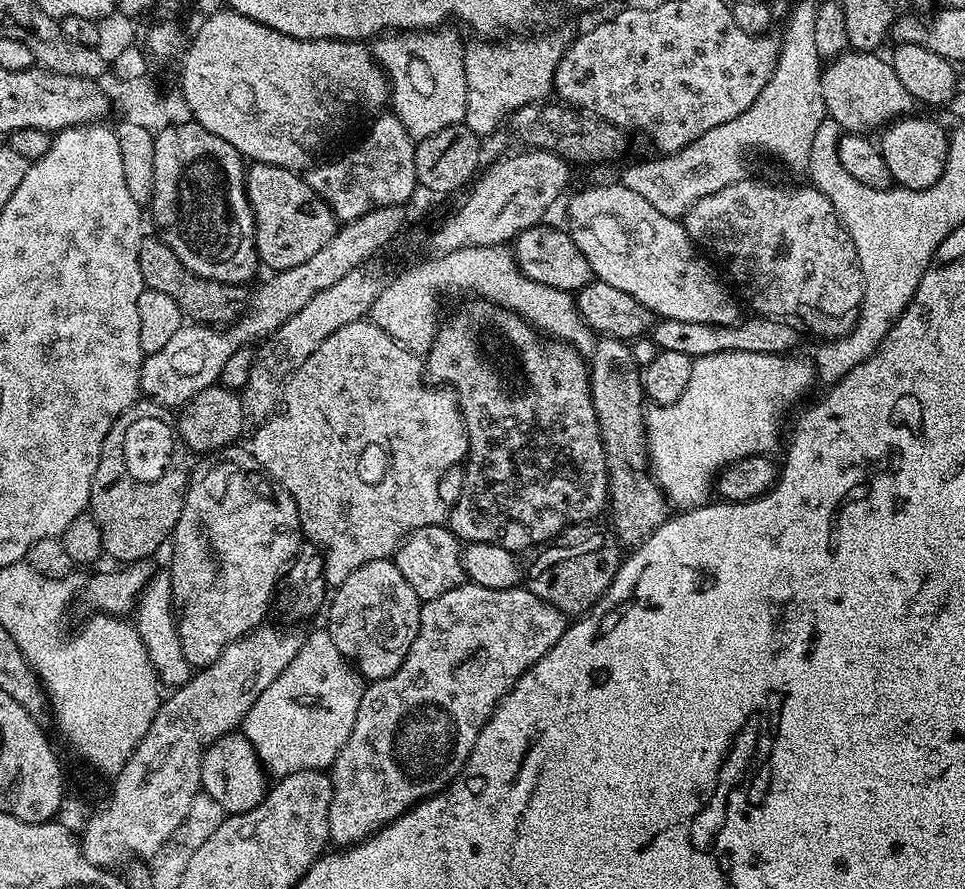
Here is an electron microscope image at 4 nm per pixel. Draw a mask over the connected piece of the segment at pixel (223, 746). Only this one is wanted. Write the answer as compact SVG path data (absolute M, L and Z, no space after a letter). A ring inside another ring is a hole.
M243 731L228 732L204 751L200 787L205 797L208 795L218 807L225 808L223 811L228 814L254 810L254 806L264 801L270 780L254 746L250 746Z

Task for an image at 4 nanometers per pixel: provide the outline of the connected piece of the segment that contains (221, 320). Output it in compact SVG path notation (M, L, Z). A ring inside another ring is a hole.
M145 238L142 250L138 254L138 266L142 270L142 282L145 288L153 288L178 302L181 317L189 321L211 326L227 326L239 319L246 311L250 292L239 284L223 284L210 278L194 274L159 238Z

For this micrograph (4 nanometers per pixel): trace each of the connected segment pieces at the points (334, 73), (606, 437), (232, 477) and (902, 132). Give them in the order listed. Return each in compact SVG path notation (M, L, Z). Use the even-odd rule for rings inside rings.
M227 6L218 14L205 16L199 22L201 24L197 26L192 41L190 39L187 41L182 52L184 69L180 72L179 91L186 102L189 103L193 121L201 124L206 130L210 130L210 134L218 134L218 138L226 138L226 142L230 142L230 146L234 146L234 150L238 150L241 156L249 161L257 164L273 164L279 168L293 170L307 169L313 163L312 152L318 151L335 134L336 127L347 116L352 116L355 112L372 112L371 114L376 114L389 103L390 85L388 78L367 43L359 40L303 40L302 38L290 38L290 34L270 30L270 26L262 26L262 22L254 22L250 17L233 12Z
M606 336L597 339L590 350L588 381L608 463L608 491L613 524L611 527L617 541L624 546L642 543L670 515L670 501L656 485L650 471L648 433L644 431L646 397L641 371L641 365L634 362L631 347L623 340Z
M229 446L223 449L215 457L215 460L217 460L213 468L204 468L201 472L193 471L191 473L188 488L184 493L182 512L170 537L170 548L172 544L172 568L170 567L170 575L172 577L172 607L176 613L176 633L180 639L182 654L188 660L188 663L197 669L202 669L207 664L213 664L218 658L218 654L222 654L222 650L226 650L226 646L230 646L230 642L242 638L247 632L252 632L258 625L265 623L267 616L264 615L268 612L268 604L273 603L274 600L274 596L269 594L268 588L276 592L281 576L289 567L289 563L282 562L278 566L278 570L274 570L274 577L278 580L272 580L272 556L268 556L268 540L280 540L280 536L276 536L276 524L284 524L284 528L292 528L292 524L297 524L300 521L294 498L290 498L287 490L264 471L263 466L258 462L258 458L254 458L247 447L240 447Z
M909 114L899 120L891 121L879 133L878 143L882 158L890 170L893 181L901 188L926 190L942 178L946 158L948 157L949 133L936 120L927 120L924 116Z

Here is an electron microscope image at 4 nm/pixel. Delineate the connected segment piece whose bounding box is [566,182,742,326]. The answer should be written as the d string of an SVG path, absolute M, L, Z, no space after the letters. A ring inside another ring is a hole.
M613 182L582 189L568 204L566 231L574 238L578 250L586 254L586 262L592 268L595 279L630 294L630 298L638 298L642 306L652 311L653 317L666 320L678 318L678 322L706 322L718 326L735 324L741 319L740 308L735 298L728 293L729 285L724 285L712 273L711 263L704 264L705 257L689 238L683 223L654 210L646 198L634 194L634 190L626 190L624 184Z

